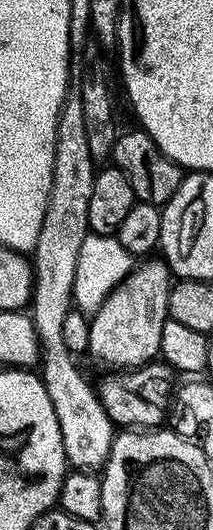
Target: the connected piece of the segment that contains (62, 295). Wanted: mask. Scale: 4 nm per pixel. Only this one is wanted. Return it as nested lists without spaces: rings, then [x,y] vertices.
[[[69,92],[64,99],[64,106],[58,119],[56,128],[56,150],[54,151],[54,175],[48,196],[46,215],[42,221],[42,231],[38,233],[38,243],[34,250],[32,261],[32,299],[30,302],[30,316],[36,324],[36,336],[40,338],[40,352],[42,354],[42,380],[46,387],[46,395],[50,395],[50,403],[54,403],[54,415],[58,415],[58,431],[62,431],[62,447],[67,464],[72,469],[87,469],[89,471],[103,470],[112,450],[114,426],[104,404],[100,401],[99,392],[80,374],[76,366],[77,358],[69,353],[66,339],[62,339],[62,323],[66,315],[74,307],[76,291],[76,268],[78,255],[82,251],[82,243],[90,236],[88,227],[88,210],[90,208],[90,194],[94,188],[94,179],[98,172],[97,162],[90,155],[90,147],[86,143],[86,123],[82,120],[82,99],[79,92]]]

